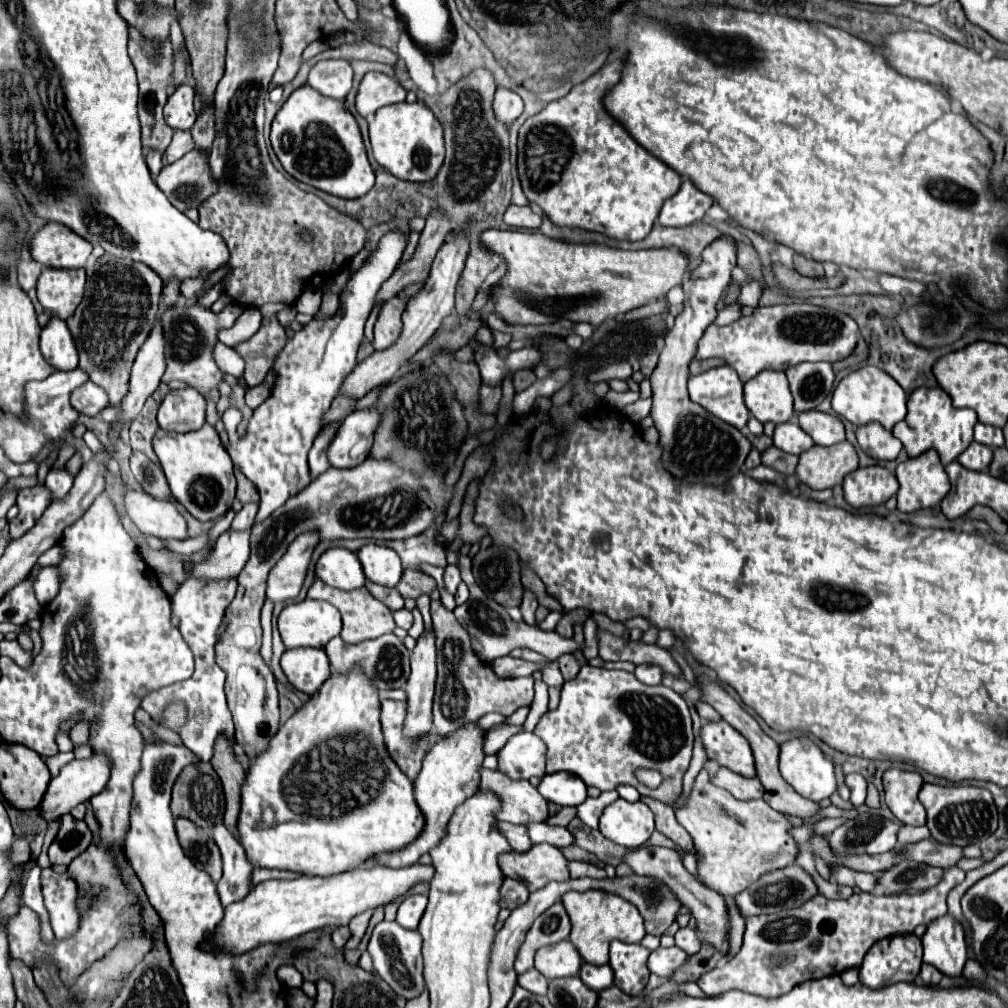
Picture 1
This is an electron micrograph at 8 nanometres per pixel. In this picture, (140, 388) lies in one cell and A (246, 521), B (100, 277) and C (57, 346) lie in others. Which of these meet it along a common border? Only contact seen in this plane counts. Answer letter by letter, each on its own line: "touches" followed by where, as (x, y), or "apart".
A: apart
B: touches (134, 362)
C: apart

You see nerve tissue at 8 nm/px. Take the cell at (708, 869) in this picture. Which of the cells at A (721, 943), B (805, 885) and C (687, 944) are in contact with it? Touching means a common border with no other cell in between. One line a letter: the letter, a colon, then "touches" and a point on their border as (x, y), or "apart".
A: touches (709, 887)
B: touches (761, 875)
C: apart

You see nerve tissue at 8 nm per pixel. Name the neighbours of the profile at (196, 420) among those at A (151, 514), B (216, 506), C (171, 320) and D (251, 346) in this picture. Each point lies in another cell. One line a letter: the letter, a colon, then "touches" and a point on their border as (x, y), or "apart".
A: apart
B: touches (181, 432)
C: touches (198, 391)
D: apart

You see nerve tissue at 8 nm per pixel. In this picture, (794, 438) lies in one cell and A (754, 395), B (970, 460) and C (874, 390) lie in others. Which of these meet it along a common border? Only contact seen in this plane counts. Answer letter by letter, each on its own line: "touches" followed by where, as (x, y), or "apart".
A: touches (784, 422)
B: apart
C: apart

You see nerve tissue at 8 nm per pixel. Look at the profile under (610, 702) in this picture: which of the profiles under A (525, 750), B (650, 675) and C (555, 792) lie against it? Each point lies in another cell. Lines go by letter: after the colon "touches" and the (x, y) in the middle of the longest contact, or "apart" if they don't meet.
A: touches (545, 749)
B: touches (644, 683)
C: touches (570, 773)

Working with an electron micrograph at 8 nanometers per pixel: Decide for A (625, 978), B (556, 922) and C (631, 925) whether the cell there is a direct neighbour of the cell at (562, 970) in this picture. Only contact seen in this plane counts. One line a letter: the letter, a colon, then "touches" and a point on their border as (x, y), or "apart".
A: apart
B: touches (549, 945)
C: touches (575, 948)

